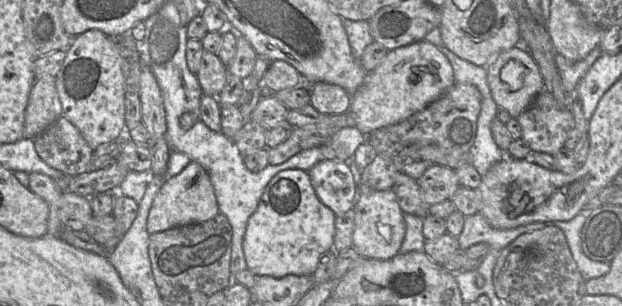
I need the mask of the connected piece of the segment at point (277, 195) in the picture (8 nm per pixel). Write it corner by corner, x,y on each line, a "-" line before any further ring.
302,169
280,171
267,184
257,209
248,220
243,240
247,268
255,276
274,278
286,275
312,276
321,256
333,250
335,218
335,213
317,197
307,171

